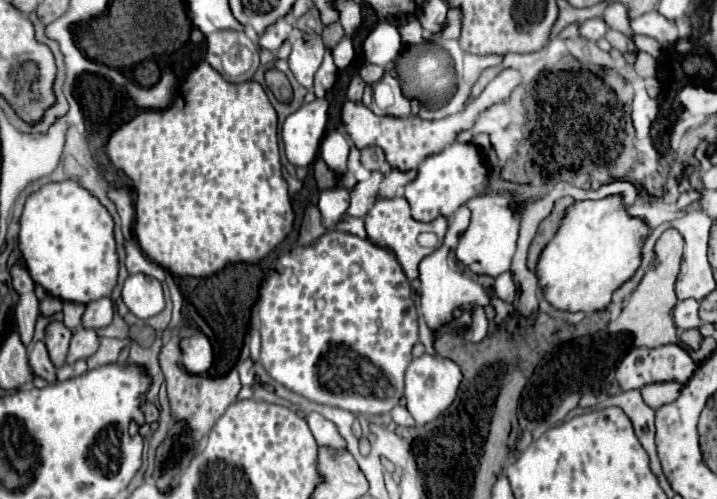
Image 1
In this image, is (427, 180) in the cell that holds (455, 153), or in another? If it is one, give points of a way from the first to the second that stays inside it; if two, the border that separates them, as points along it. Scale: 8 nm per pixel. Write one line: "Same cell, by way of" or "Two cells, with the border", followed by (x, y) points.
Same cell, by way of (439, 165)

